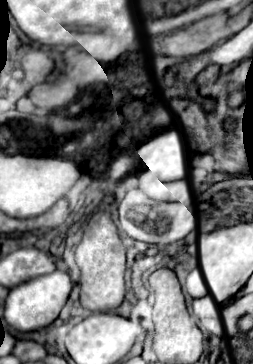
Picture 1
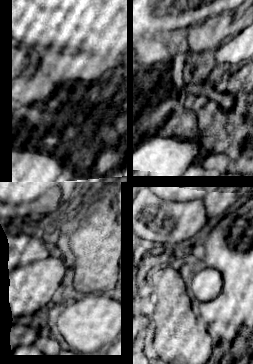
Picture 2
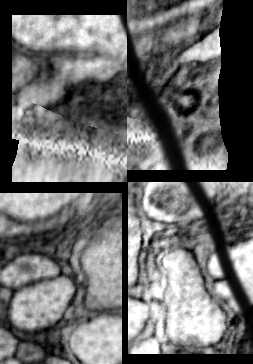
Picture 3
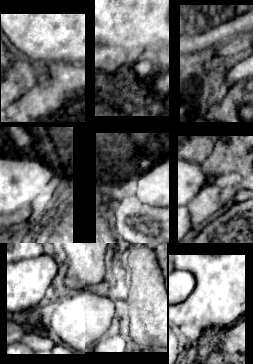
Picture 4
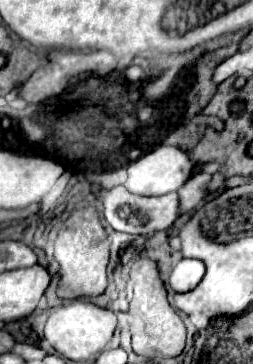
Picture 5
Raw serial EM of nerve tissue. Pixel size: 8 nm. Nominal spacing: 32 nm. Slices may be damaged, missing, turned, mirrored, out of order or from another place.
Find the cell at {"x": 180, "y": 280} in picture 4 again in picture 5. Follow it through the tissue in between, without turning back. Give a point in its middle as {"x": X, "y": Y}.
{"x": 189, "y": 274}

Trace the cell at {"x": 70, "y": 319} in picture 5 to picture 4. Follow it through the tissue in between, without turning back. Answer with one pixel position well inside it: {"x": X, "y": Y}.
{"x": 84, "y": 322}

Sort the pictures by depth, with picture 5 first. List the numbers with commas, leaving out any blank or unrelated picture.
5, 4, 3, 2, 1

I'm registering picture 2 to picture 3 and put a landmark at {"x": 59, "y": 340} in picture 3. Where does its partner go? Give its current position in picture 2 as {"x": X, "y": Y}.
{"x": 47, "y": 322}

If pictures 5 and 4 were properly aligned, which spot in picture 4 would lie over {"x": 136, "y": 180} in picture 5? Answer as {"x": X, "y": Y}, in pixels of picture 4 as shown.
{"x": 147, "y": 191}

